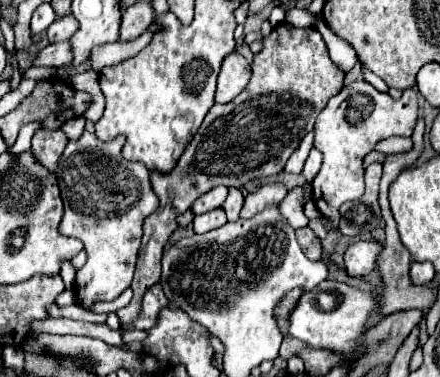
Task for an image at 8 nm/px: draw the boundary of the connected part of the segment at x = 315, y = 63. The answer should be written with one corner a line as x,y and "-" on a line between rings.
289,23
273,27
271,35
263,41
263,49
253,57
251,79
239,97
227,105
209,109
201,129
197,129
193,141
189,141
185,153
169,173
149,171
161,205
143,225
143,243
131,283
133,301
117,311
123,323
135,319
145,291
159,283
161,255
167,239
177,229
177,217
211,187
241,187
245,181
281,173
301,139
313,129
321,109
343,89
343,75
313,27
297,29

